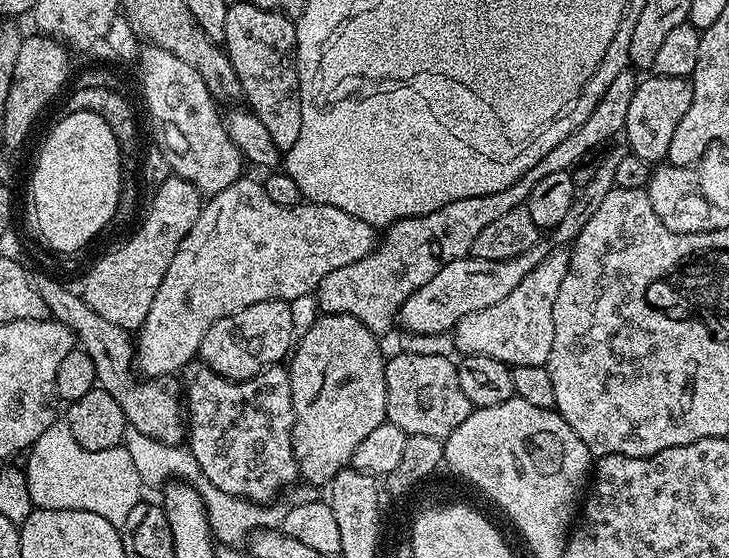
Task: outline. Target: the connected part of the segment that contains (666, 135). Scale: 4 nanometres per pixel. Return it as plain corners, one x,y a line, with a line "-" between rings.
655,74
649,77
646,80
641,79
636,85
623,133
633,155
656,164
667,157
674,132
690,108
693,101
693,84
687,77
666,78

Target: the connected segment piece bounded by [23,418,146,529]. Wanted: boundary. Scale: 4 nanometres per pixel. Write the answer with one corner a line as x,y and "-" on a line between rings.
57,419
26,452
28,468
23,469
33,508
46,510
90,510
121,528
134,506
142,503
146,487
124,446
110,450
86,450
74,442
67,419

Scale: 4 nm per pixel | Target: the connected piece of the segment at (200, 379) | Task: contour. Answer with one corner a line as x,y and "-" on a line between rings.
197,358
182,370
182,399
186,409
186,447
192,452
201,472
219,491
240,496
258,505
275,501
283,488
297,483
296,459
292,449
294,398
287,367
273,366
249,380
228,380
210,370

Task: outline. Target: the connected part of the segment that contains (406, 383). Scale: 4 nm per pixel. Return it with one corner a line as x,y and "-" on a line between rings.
403,350
397,353
397,356
389,355
384,366
387,423
398,426
408,436
447,438
474,411
470,398
458,386
456,364
449,357
435,357
430,353

